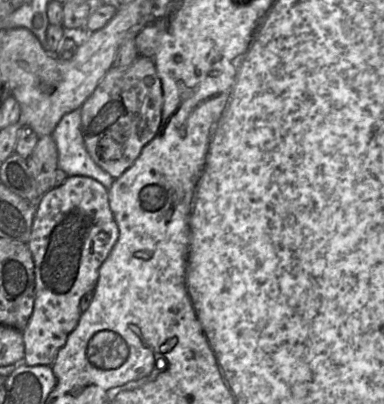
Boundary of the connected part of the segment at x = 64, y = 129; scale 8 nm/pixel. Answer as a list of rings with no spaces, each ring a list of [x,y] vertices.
[[[81,109],[64,115],[52,137],[58,151],[58,168],[68,176],[91,177],[108,190],[111,188],[115,179],[93,161],[85,146]]]

